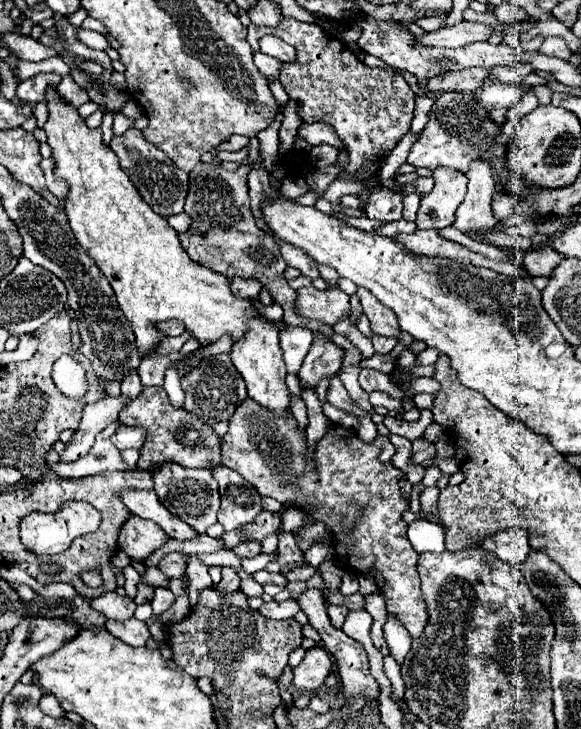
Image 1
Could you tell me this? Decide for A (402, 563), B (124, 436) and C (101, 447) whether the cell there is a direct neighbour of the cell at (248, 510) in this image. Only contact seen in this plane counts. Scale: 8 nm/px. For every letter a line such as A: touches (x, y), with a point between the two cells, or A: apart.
A: touches (245, 479)
B: apart
C: apart

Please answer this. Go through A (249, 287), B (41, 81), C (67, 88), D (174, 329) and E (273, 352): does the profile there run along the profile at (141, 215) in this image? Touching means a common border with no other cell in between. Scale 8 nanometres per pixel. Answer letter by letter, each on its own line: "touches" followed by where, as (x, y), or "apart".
A: touches (237, 294)
B: touches (45, 90)
C: touches (65, 99)
D: touches (168, 320)
E: touches (248, 328)

